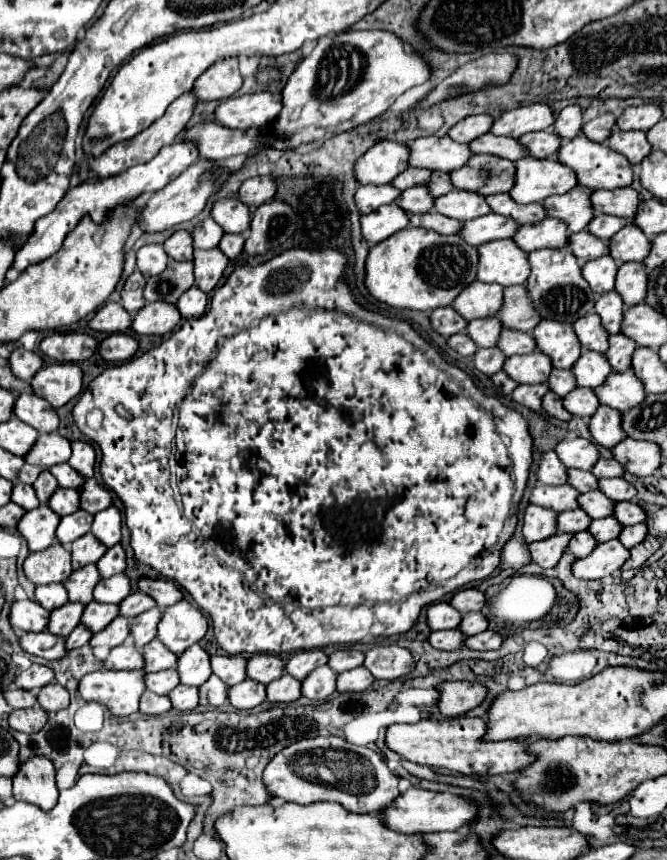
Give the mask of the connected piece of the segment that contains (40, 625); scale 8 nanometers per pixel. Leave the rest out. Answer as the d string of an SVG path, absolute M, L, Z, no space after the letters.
M24 599L24 601L14 601L14 605L10 605L10 625L14 627L16 633L20 631L44 631L46 623L48 623L50 613L38 605L36 601Z

